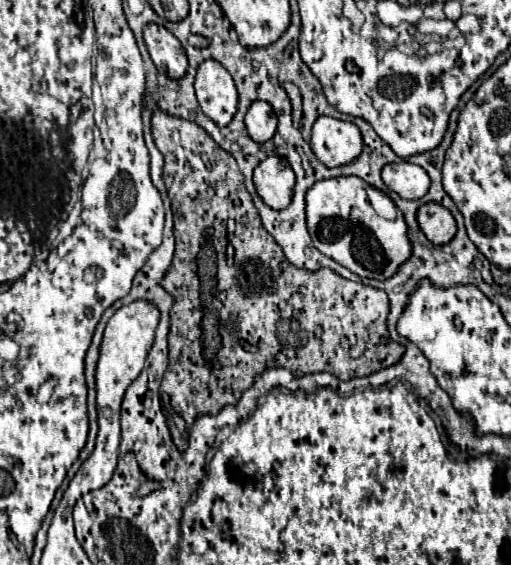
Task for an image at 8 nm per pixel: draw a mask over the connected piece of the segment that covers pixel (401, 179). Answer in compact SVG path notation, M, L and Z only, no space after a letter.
M398 162L398 164L388 164L382 168L382 180L384 184L400 194L406 200L418 200L428 192L430 178L428 174L410 162Z

